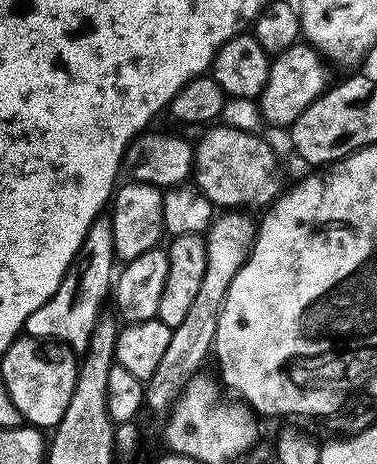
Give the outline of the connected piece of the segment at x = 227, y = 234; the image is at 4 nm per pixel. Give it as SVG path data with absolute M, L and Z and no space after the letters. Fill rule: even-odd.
M227 212L223 219L212 221L205 234L207 244L207 263L205 276L201 279L201 289L189 307L185 320L171 331L169 348L165 348L165 356L161 356L161 364L157 364L157 372L146 379L145 402L150 406L174 407L179 401L187 381L199 370L199 365L212 353L217 332L217 320L223 307L225 296L229 292L229 284L233 276L242 268L243 261L251 252L251 245L255 243L257 233L256 223L250 222L243 212ZM183 390L183 391L182 391Z

